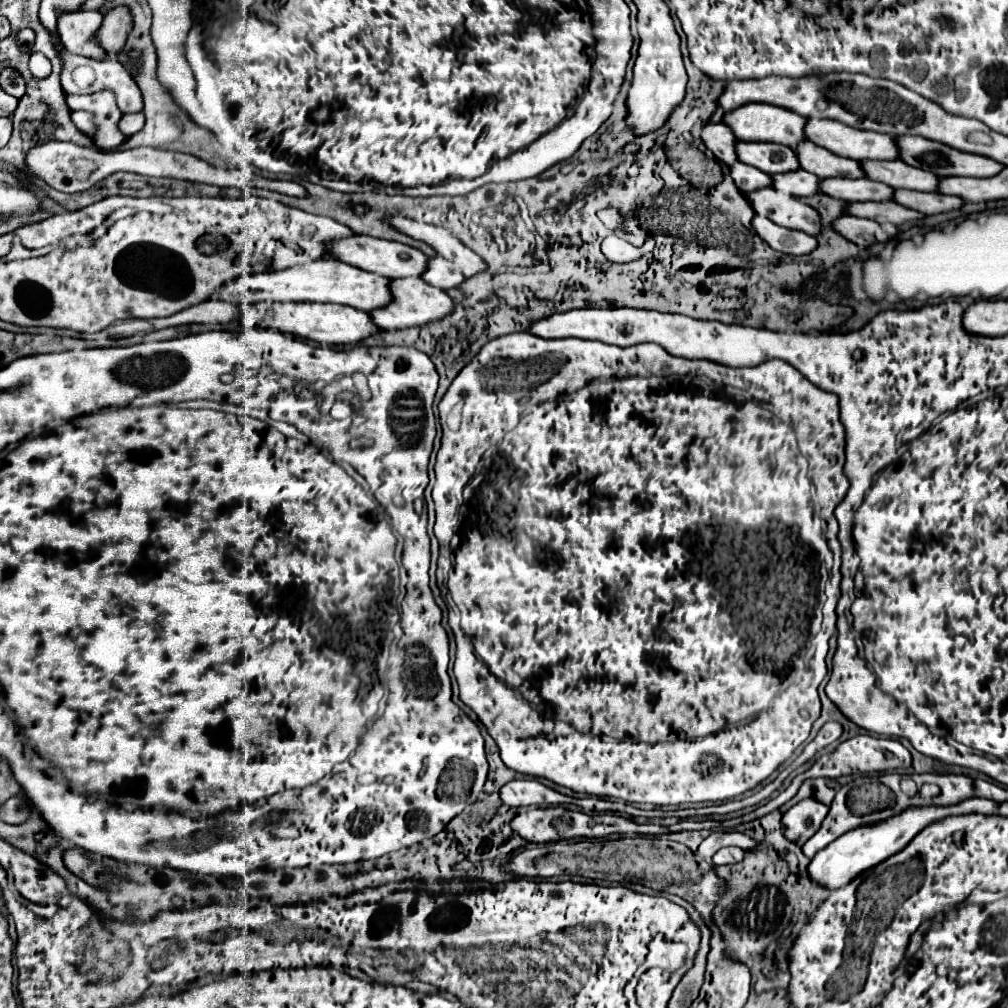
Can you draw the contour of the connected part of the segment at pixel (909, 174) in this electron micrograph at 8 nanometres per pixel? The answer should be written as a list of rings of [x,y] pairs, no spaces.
[[[865,160],[861,164],[867,172],[867,178],[883,182],[891,188],[909,188],[923,192],[937,192],[939,188],[939,176],[921,168],[911,168],[903,164],[903,160]]]

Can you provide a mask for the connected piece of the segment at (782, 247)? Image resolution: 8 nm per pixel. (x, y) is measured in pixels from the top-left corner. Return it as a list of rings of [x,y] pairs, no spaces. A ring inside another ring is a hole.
[[[755,216],[753,220],[753,228],[755,232],[775,250],[783,252],[783,254],[811,254],[817,248],[817,238],[807,236],[805,232],[799,230],[789,230],[783,226],[777,226],[775,222]]]

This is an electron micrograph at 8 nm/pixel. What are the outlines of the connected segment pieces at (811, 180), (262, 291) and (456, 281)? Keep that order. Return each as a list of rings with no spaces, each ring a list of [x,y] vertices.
[[[805,170],[773,174],[773,188],[783,194],[797,196],[797,198],[815,196],[815,194],[819,194],[819,176],[805,172]]]
[[[313,260],[303,266],[265,272],[265,274],[243,274],[233,282],[227,282],[213,300],[225,302],[333,302],[365,312],[385,308],[393,300],[391,280],[375,276],[373,272],[363,272],[361,268],[351,268],[351,264],[339,264],[337,260]]]
[[[435,256],[429,260],[429,266],[427,266],[427,272],[423,274],[423,280],[427,280],[429,284],[433,284],[437,288],[449,290],[449,288],[463,284],[465,276],[459,270],[455,270],[455,264],[451,264],[449,260]]]

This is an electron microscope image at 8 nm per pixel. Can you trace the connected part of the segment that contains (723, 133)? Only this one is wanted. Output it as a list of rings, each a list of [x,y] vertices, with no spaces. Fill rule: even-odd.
[[[719,122],[719,124],[707,124],[701,132],[703,142],[707,144],[707,148],[715,154],[715,158],[727,166],[737,164],[739,158],[735,156],[735,144],[737,144],[737,136],[733,134],[731,128],[727,128],[727,124]]]

